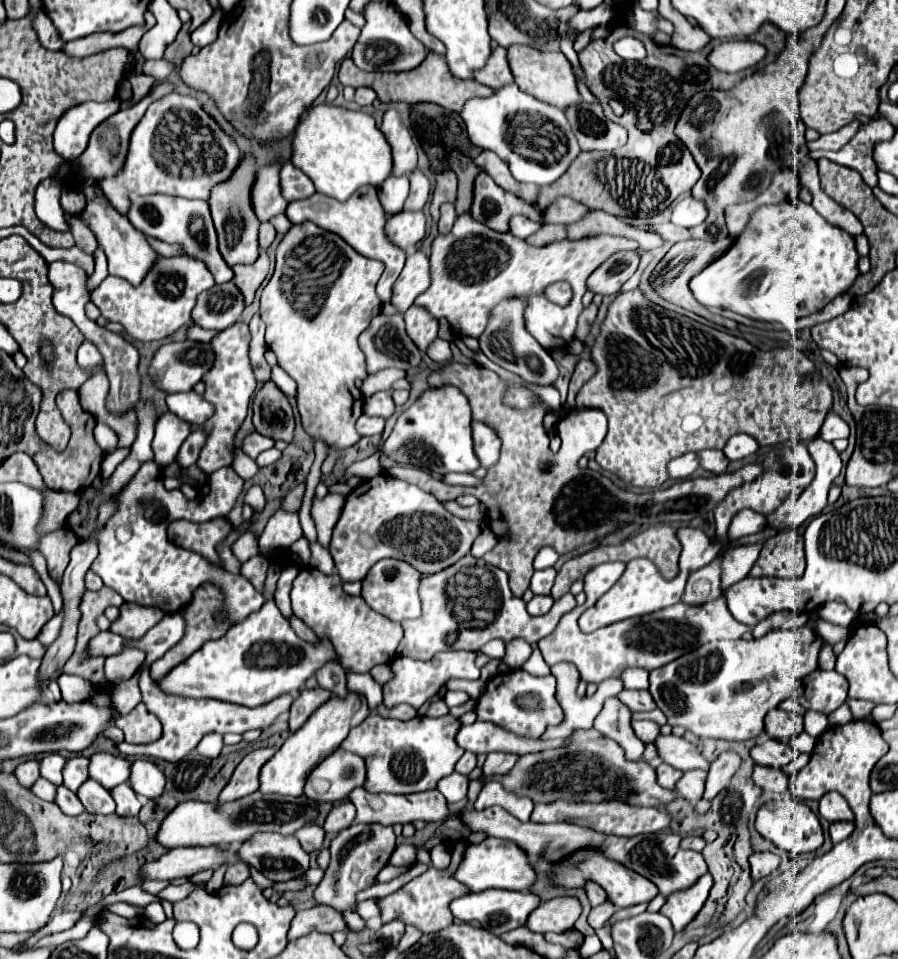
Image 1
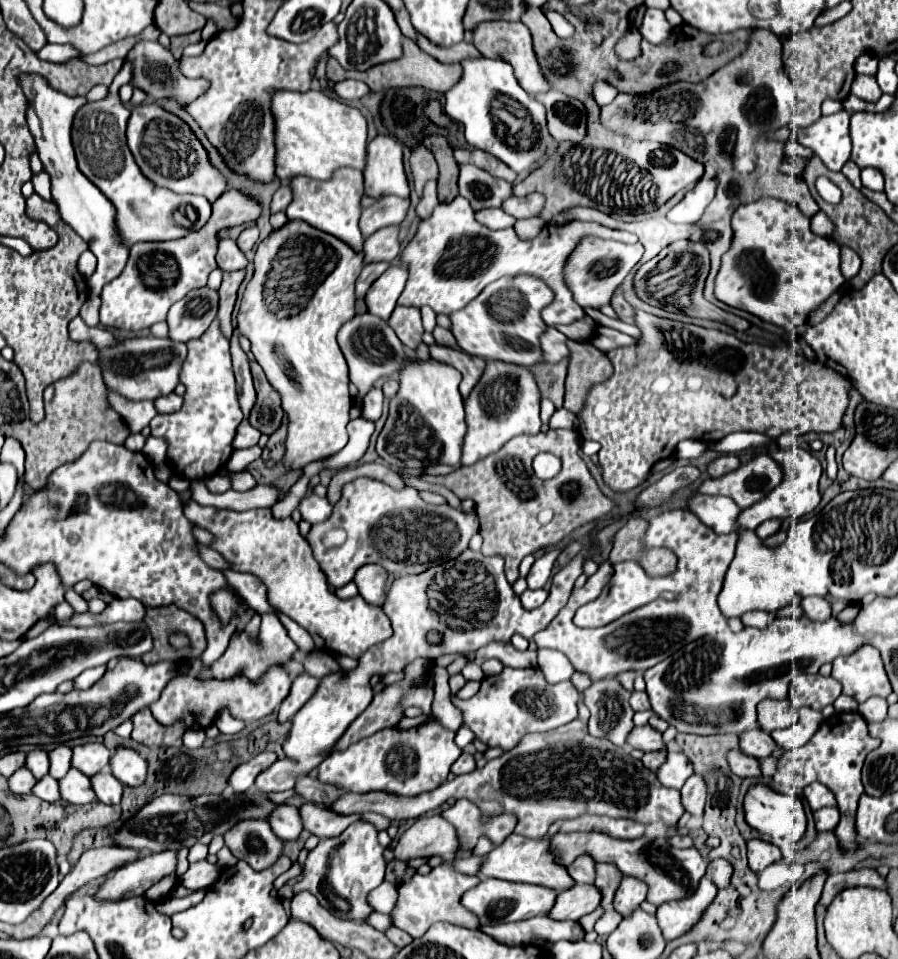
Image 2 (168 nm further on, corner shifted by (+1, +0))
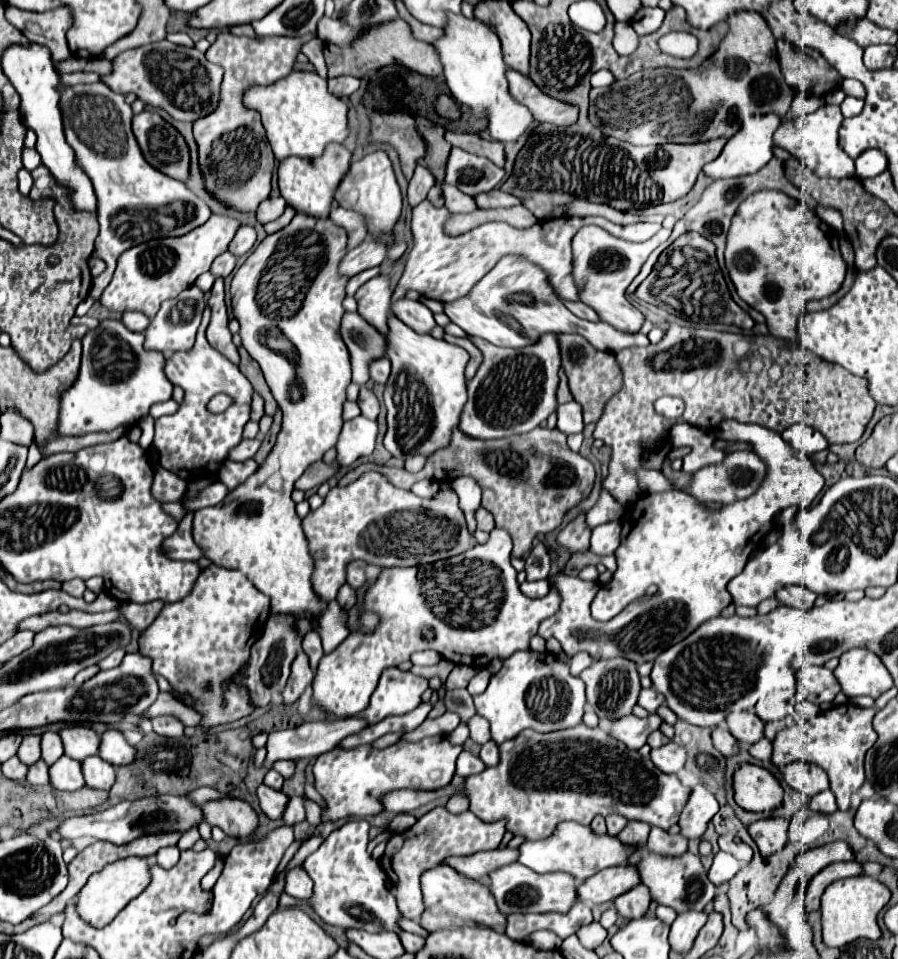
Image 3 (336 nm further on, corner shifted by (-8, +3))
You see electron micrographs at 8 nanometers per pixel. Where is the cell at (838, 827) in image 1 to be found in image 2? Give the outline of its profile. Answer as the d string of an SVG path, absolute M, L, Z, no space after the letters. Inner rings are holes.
M819 808L813 812L813 818L815 818L815 828L817 830L833 830L837 826L837 820L839 820L839 812L837 808Z

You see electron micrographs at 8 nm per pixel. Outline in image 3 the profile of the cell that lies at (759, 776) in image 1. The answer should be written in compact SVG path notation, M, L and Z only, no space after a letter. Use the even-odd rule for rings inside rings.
M720 725L720 727L716 727L716 729L712 731L712 739L714 739L714 747L716 747L722 755L726 755L726 757L738 755L740 743L730 735L730 731L728 731L724 725Z

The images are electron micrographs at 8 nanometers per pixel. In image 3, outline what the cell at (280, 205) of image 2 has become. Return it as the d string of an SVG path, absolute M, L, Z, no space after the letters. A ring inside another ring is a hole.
M274 197L274 199L266 199L260 203L258 211L256 211L256 217L260 223L268 223L268 221L274 221L278 219L286 209L286 201L282 197Z

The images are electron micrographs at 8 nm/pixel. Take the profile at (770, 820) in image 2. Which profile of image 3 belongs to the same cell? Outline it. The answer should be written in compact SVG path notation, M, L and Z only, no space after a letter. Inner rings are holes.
M742 765L734 773L734 799L746 811L768 813L784 805L786 791L770 771Z

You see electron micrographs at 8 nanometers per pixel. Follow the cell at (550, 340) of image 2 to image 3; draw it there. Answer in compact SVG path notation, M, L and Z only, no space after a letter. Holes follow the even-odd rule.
M546 333L538 343L524 349L496 347L484 339L470 337L482 351L484 361L478 373L468 381L468 403L460 419L460 431L472 439L488 441L514 433L528 433L536 429L558 407L558 371L560 371L560 347L558 335Z

